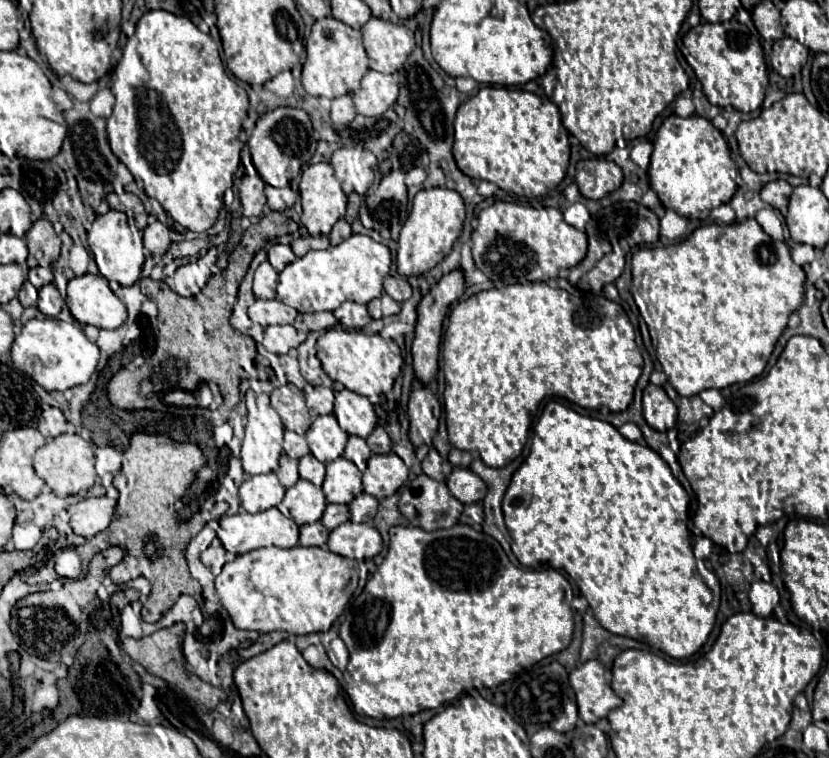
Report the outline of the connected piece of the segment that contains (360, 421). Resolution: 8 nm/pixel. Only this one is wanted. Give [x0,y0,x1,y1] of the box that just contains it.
[334,389,375,437]

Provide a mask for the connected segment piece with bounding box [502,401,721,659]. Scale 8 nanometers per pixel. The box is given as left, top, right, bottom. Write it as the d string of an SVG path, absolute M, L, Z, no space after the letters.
M547 401L543 407L543 413L539 417L539 423L535 425L533 431L533 443L531 443L531 453L525 459L525 463L515 471L505 495L502 500L502 511L505 525L511 540L511 549L515 557L519 559L521 565L533 567L533 569L557 569L567 573L585 599L589 601L589 607L593 609L593 615L607 627L607 631L623 637L631 637L637 641L645 641L663 653L667 653L673 659L687 659L693 653L697 653L703 643L707 641L713 625L715 625L715 615L719 609L719 595L721 587L715 572L708 569L704 560L696 559L691 546L691 537L687 531L689 495L683 485L673 477L669 465L661 459L659 453L655 453L651 447L639 445L635 441L625 439L611 423L599 421L587 415L579 415L577 411L557 403L557 401Z

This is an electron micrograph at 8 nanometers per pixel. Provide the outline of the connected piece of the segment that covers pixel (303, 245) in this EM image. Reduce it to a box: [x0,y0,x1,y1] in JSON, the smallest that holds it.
[291,237,329,257]

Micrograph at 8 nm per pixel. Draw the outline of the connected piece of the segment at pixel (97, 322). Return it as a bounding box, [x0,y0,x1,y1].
[67,275,127,329]

